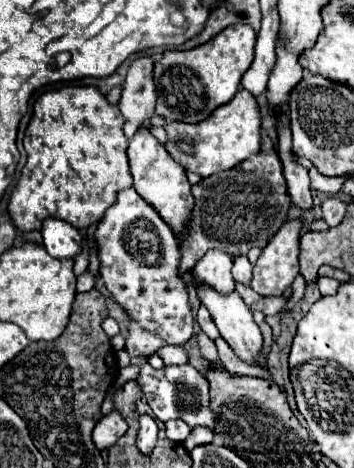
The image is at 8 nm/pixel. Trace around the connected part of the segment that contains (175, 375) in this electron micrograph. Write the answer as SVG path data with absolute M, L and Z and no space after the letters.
M141 364L139 376L135 380L141 386L141 390L153 410L153 416L157 420L161 420L161 422L183 420L191 428L195 428L195 426L205 426L209 430L215 428L215 414L209 406L209 384L201 376L201 372L195 370L191 364L165 366L161 370L155 370L151 364Z

